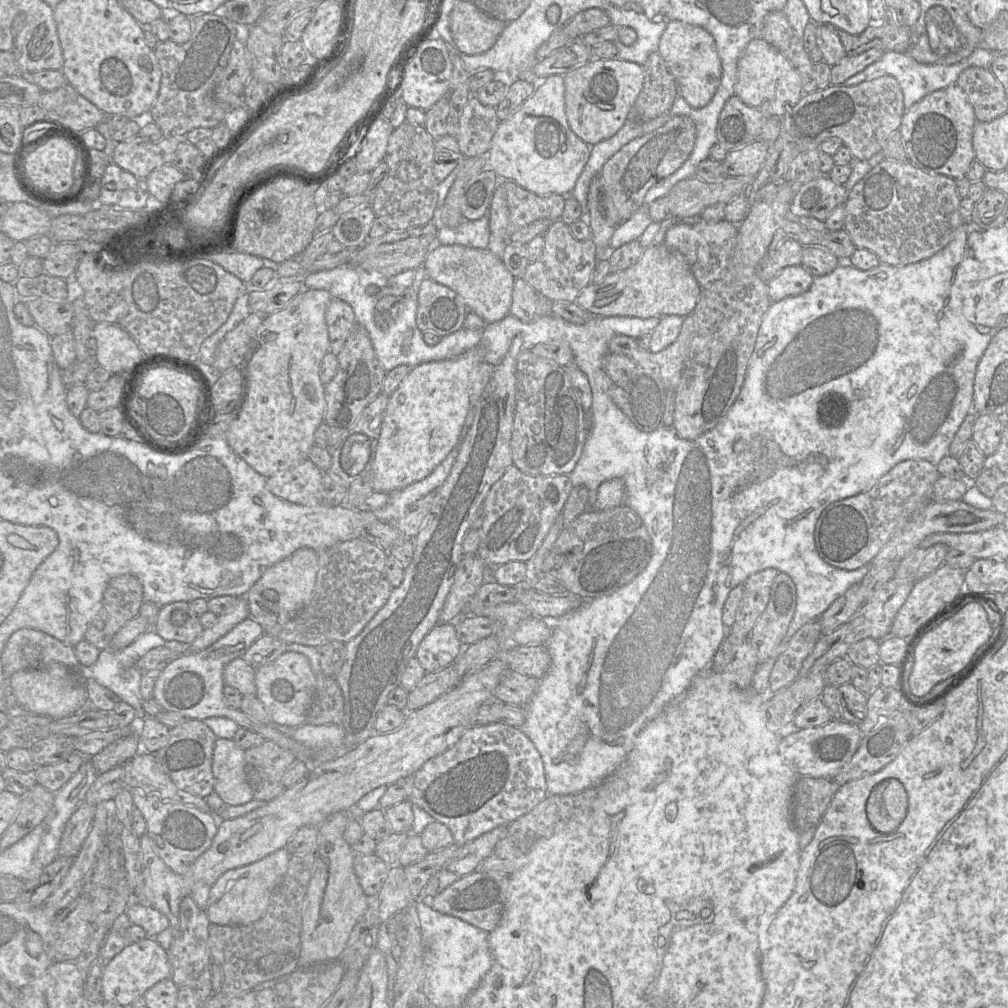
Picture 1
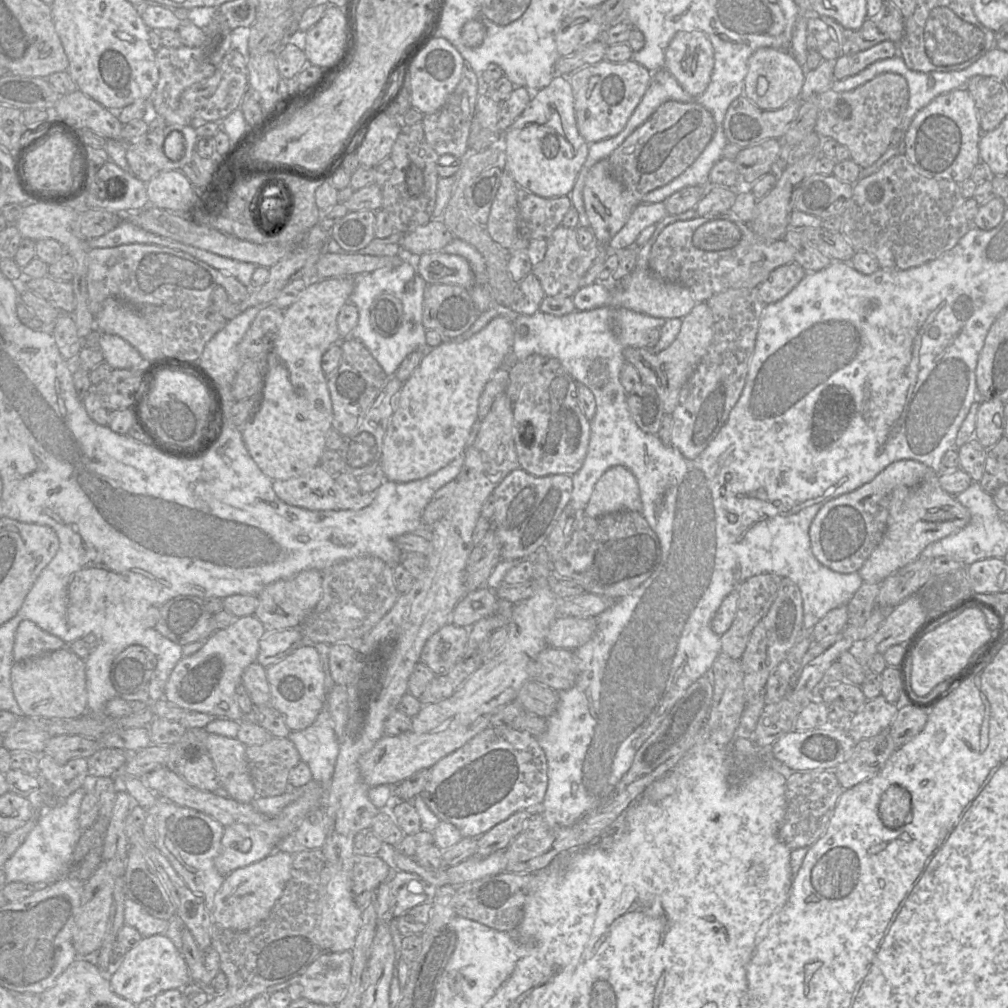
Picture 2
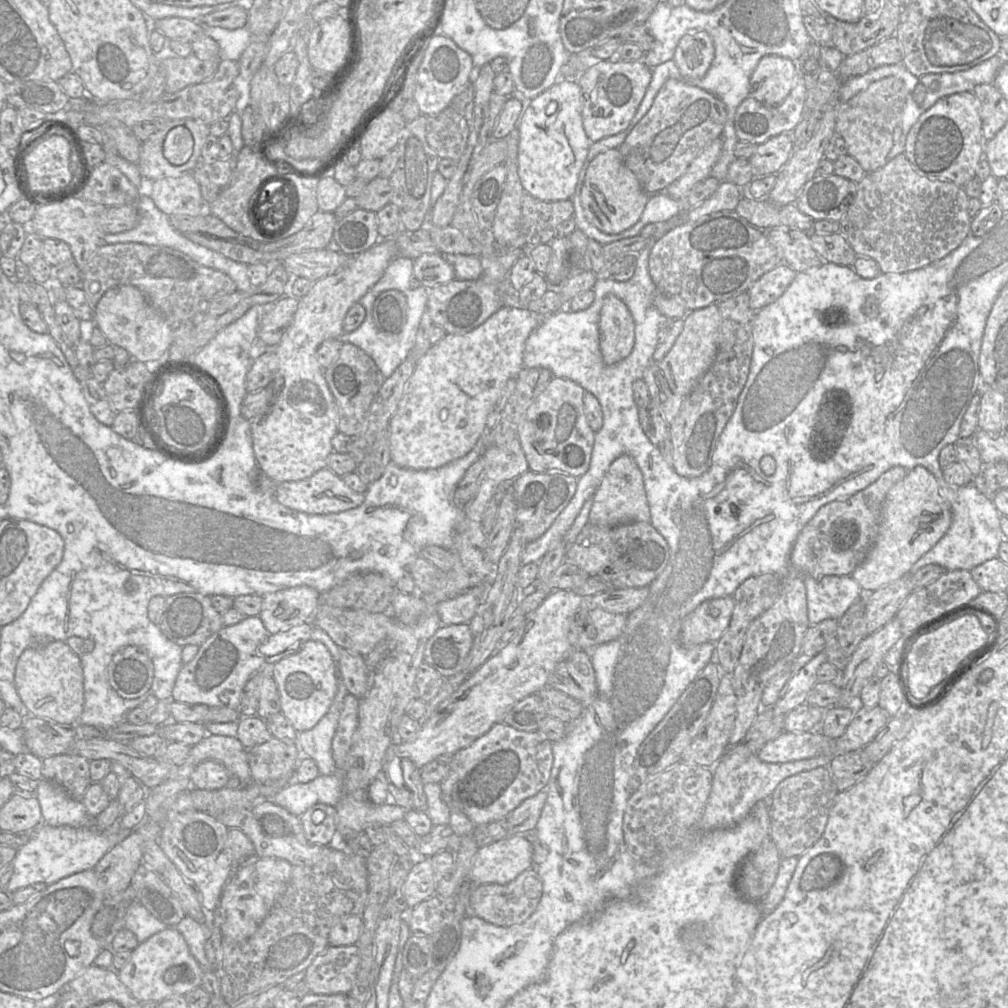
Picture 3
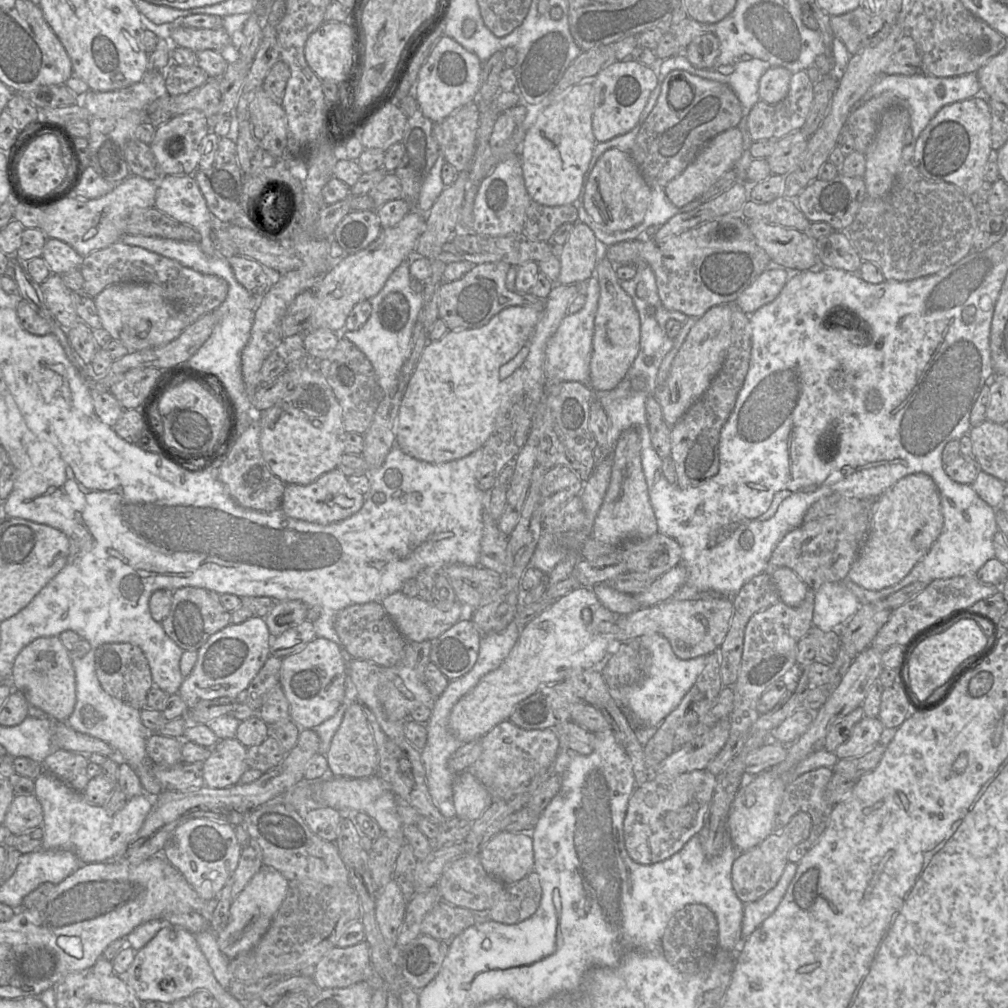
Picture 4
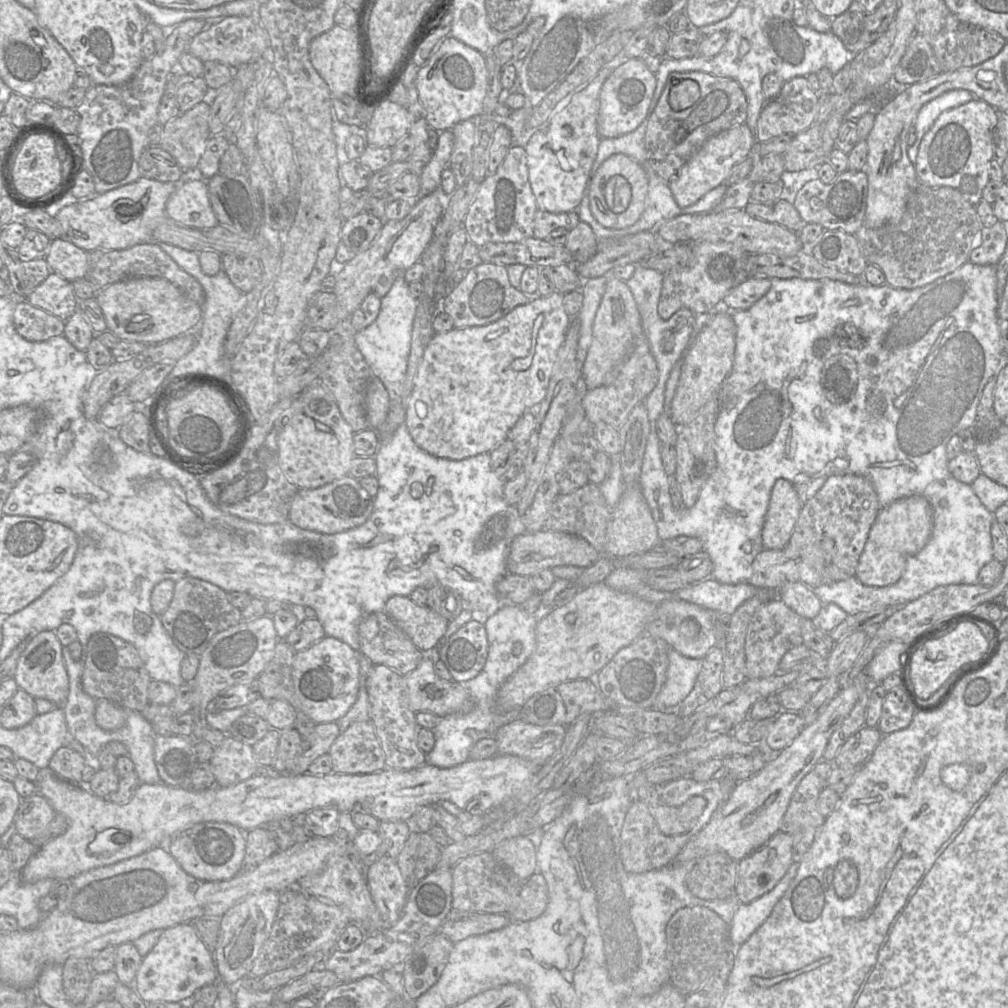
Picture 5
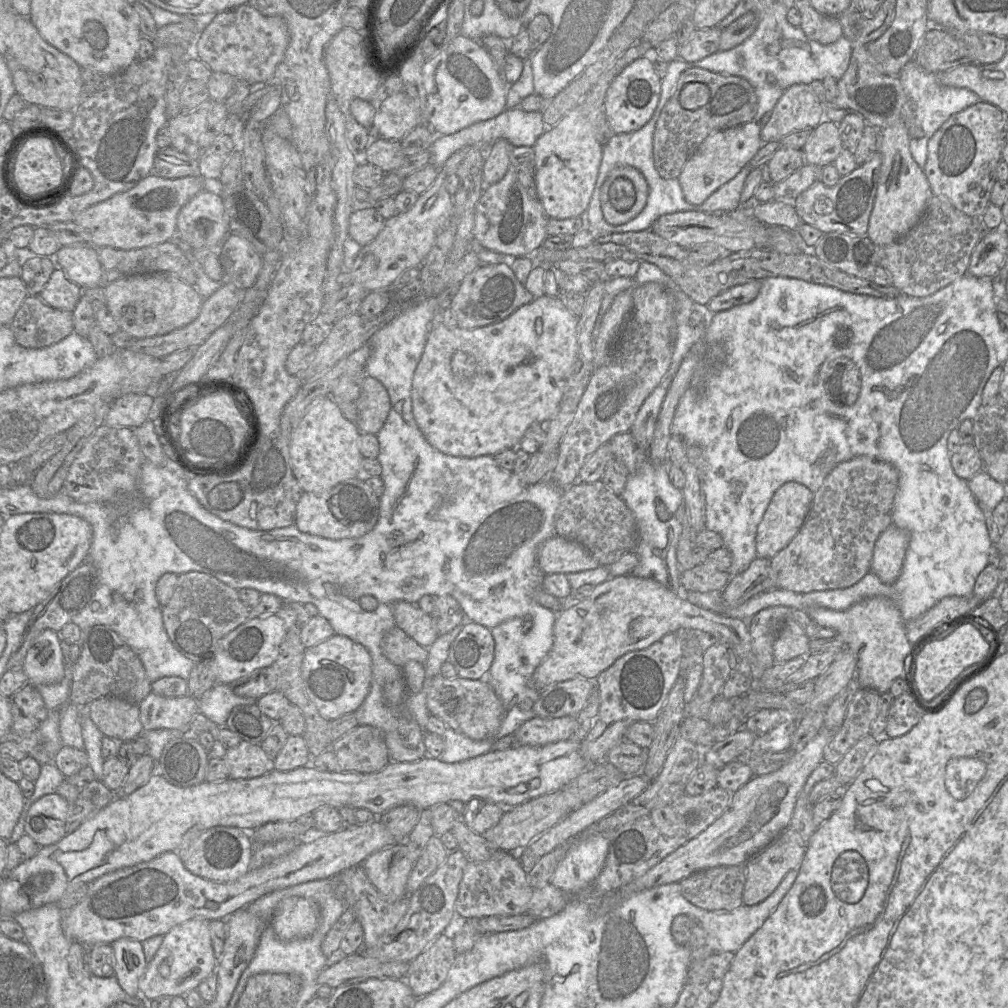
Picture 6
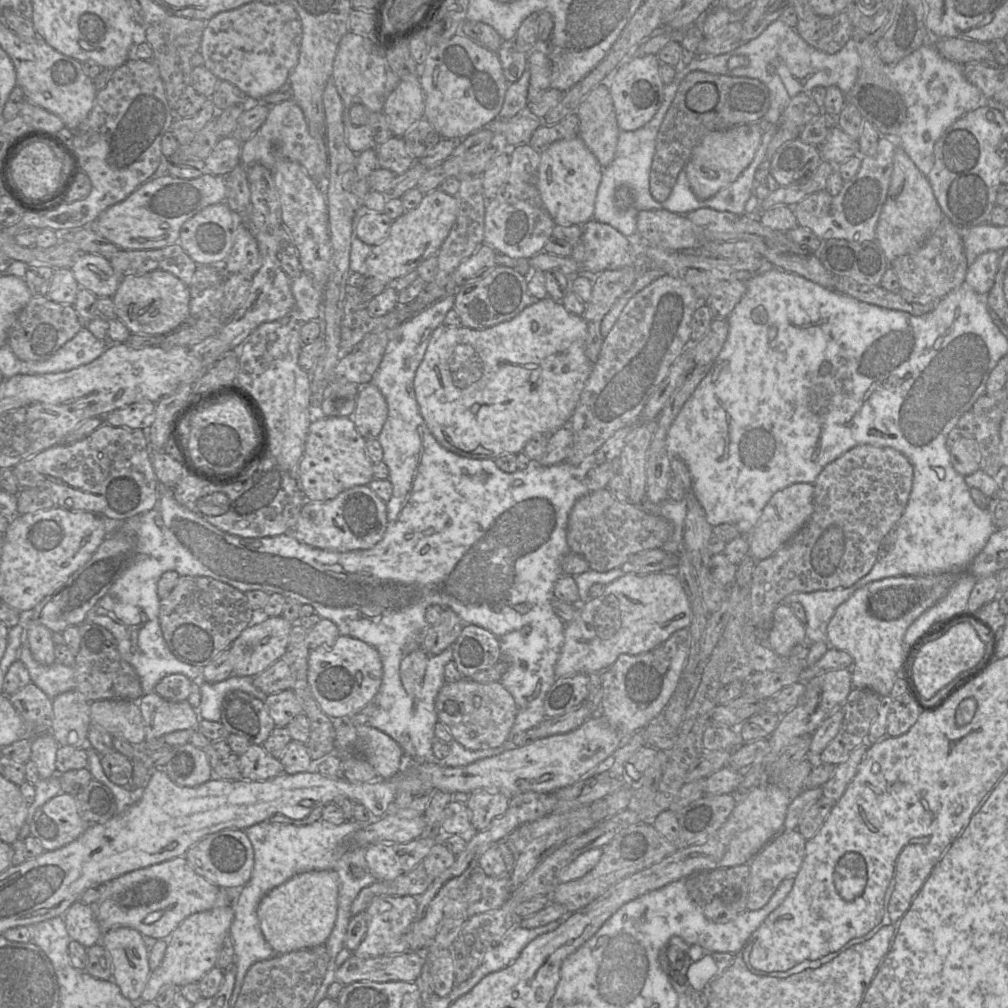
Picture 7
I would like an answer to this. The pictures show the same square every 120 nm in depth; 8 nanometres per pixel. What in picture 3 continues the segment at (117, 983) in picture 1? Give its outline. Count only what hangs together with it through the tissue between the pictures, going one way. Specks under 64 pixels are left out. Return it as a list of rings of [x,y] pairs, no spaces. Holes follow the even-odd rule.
[[[171,926],[139,943],[132,950],[129,961],[120,971],[116,970],[113,965],[108,969],[118,974],[120,981],[128,988],[132,996],[140,1002],[162,1002],[175,995],[186,995],[194,988],[201,986],[204,971],[191,954],[182,934],[177,928]],[[174,966],[180,968],[180,975],[175,983],[168,985],[164,982],[164,975],[168,969]]]

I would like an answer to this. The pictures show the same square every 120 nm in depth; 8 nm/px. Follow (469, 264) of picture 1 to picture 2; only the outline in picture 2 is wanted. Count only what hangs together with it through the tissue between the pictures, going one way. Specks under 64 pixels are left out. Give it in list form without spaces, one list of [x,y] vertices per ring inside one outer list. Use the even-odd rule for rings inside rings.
[[[443,251],[426,252],[416,258],[416,272],[428,285],[459,285],[468,289],[474,284],[474,274],[468,261]]]

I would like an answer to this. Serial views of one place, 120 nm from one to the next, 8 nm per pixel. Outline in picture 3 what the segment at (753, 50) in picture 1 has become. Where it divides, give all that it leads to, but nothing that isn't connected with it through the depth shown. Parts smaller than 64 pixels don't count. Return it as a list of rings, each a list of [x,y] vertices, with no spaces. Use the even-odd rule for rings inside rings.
[[[777,55],[760,59],[750,77],[750,94],[767,106],[781,104],[795,83],[797,62]]]

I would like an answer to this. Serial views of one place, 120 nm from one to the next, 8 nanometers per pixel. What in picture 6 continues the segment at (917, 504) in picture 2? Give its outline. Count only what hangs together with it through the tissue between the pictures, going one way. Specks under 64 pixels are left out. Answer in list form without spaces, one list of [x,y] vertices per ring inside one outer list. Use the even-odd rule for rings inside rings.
[[[888,527],[875,543],[871,571],[886,584],[895,582],[902,572],[908,545],[909,536],[904,530]]]

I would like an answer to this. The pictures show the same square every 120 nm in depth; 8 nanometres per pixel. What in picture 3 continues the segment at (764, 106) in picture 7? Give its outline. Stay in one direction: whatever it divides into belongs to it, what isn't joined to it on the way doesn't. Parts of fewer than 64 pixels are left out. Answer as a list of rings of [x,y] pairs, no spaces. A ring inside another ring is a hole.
[[[669,78],[659,90],[649,111],[632,129],[618,150],[625,165],[634,173],[649,195],[665,192],[713,140],[721,137],[726,120],[726,106],[718,96],[688,84],[684,79]]]

